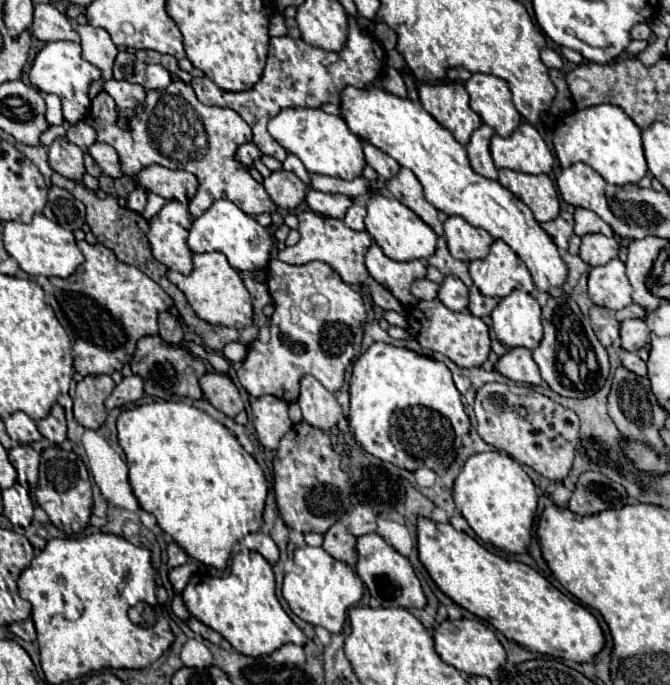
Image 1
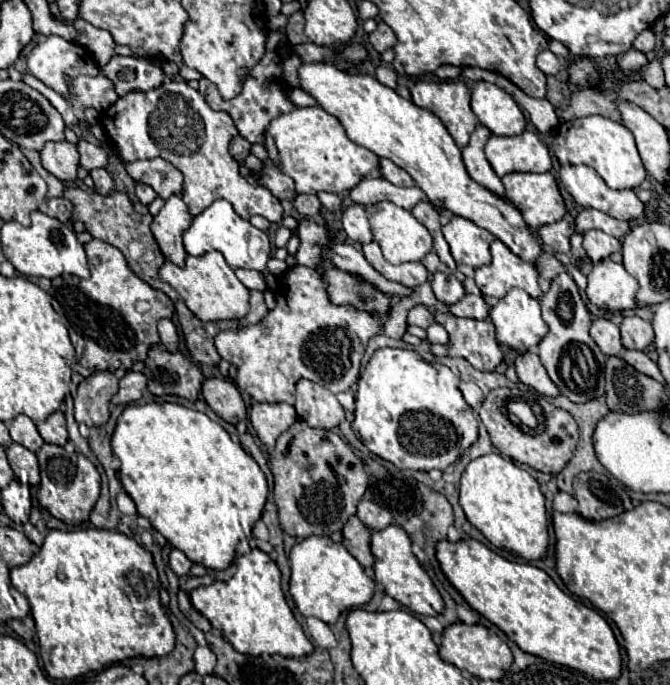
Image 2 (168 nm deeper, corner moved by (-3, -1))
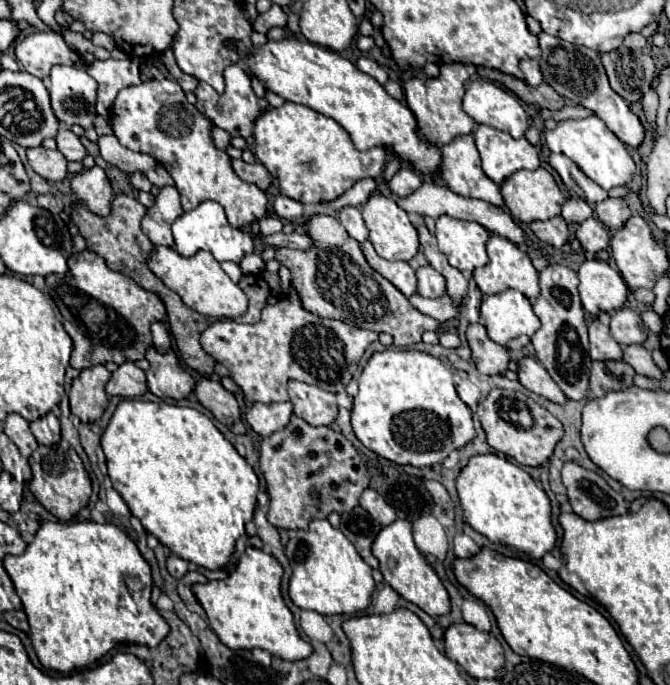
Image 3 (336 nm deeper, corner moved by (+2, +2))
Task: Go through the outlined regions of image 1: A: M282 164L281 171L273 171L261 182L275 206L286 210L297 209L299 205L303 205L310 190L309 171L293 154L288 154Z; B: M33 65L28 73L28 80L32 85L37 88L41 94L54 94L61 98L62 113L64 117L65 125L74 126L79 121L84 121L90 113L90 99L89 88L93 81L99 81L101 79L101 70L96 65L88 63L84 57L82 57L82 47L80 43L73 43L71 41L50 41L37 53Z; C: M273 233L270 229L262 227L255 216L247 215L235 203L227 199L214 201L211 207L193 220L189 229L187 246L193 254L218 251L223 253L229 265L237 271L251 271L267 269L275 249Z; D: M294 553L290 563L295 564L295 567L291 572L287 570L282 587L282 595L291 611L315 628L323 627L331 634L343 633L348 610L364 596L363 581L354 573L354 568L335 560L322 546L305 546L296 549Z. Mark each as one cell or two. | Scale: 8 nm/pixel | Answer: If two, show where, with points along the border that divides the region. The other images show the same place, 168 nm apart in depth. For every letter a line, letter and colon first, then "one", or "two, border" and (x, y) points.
A: two, border (283, 170), (294, 172), (309, 186)
B: one
C: one
D: one

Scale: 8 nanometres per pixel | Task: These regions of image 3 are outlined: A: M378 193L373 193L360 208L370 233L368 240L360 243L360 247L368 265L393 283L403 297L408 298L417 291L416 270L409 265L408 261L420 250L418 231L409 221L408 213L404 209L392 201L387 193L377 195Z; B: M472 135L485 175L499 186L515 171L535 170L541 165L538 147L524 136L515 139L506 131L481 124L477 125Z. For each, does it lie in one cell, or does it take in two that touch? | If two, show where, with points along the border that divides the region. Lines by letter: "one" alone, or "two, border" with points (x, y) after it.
A: two, border (368, 240), (380, 256), (407, 262)
B: one

